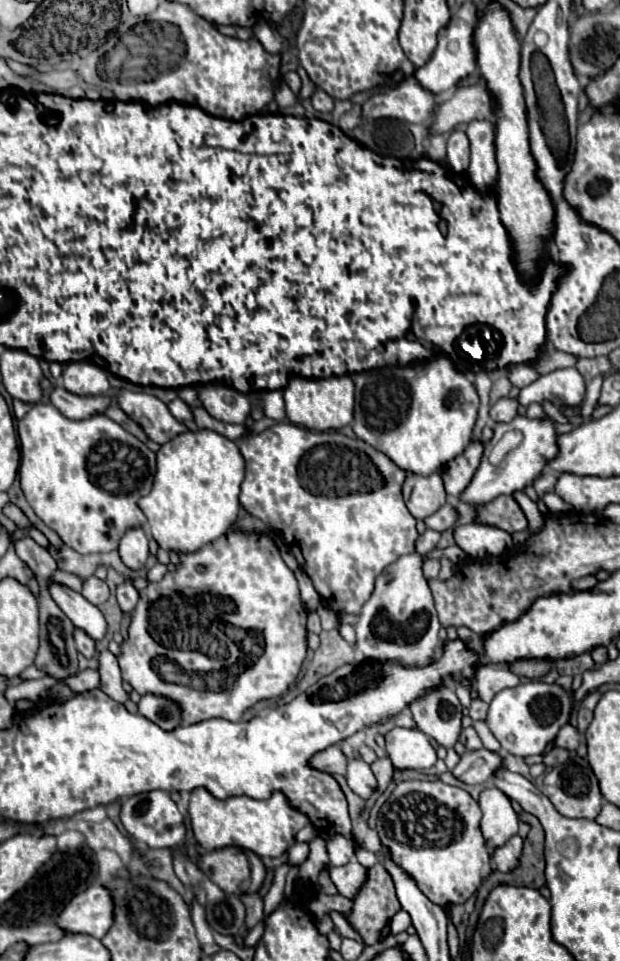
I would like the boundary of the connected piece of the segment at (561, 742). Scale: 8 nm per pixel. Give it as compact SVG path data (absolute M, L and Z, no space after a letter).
M566 724L566 728L562 728L562 732L558 732L558 736L554 738L554 744L574 752L574 750L578 748L578 744L580 744L580 740L578 740L578 730L576 730L574 726Z

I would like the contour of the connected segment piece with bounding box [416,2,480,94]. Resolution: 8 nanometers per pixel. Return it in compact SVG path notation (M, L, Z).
M464 2L452 14L452 18L446 24L446 28L442 28L442 32L438 32L438 46L436 46L432 58L428 60L426 66L416 70L418 82L424 88L428 88L430 92L440 94L444 90L450 90L452 86L456 86L458 80L462 80L468 74L472 74L474 70L478 70L476 48L474 48L474 30L478 26L478 12L480 12L480 6L476 2Z

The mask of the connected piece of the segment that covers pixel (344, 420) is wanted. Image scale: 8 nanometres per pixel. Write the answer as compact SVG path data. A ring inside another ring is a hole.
M336 376L336 378L290 378L288 386L282 390L286 400L286 416L292 424L306 426L310 430L326 432L326 430L340 430L352 422L354 412L354 382L350 376Z

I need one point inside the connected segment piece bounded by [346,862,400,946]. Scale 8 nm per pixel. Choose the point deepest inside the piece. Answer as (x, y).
(376, 903)

